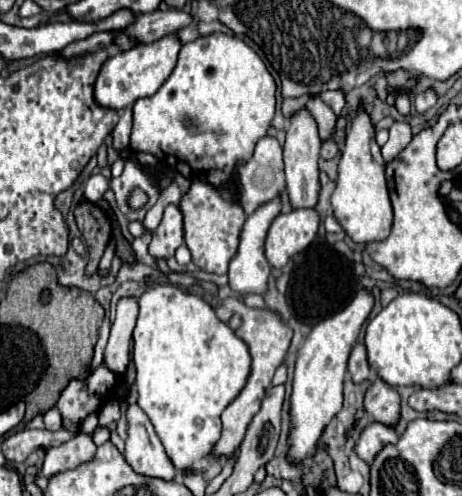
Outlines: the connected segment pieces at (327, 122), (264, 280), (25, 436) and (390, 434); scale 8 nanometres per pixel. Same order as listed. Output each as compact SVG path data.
M311 96L307 102L307 112L313 116L313 120L317 122L319 128L319 138L321 140L329 140L337 122L337 116L333 114L333 110L319 98L319 96Z
M275 198L267 204L263 204L261 208L257 208L251 216L247 216L243 232L241 232L241 242L239 242L239 250L237 256L231 260L229 264L229 286L233 292L241 294L241 298L245 294L265 294L269 290L269 276L271 276L271 266L267 266L267 258L263 258L263 242L267 236L267 230L273 222L273 218L281 212L281 200Z
M21 430L11 434L3 444L1 444L1 452L9 462L25 462L27 456L31 452L35 452L37 448L51 448L51 446L59 446L69 442L71 438L75 438L77 432L73 430Z
M373 422L363 430L361 438L355 444L355 452L357 452L357 456L361 460L371 464L373 458L379 454L379 450L383 446L395 444L395 442L397 442L397 434L395 434L395 430L391 426L383 426L379 422Z

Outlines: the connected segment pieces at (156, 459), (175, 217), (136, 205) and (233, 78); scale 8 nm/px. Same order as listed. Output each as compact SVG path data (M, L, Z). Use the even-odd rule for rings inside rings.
M129 404L125 410L127 418L127 440L125 440L125 460L135 472L153 478L175 478L175 466L167 458L159 436L147 414L137 406Z
M167 206L159 228L153 232L149 252L153 258L169 258L183 244L183 212L179 206Z
M135 188L135 190L131 192L131 196L129 196L127 204L129 204L129 208L139 210L139 208L143 208L143 206L147 204L147 200L149 200L149 196L147 196L147 194L145 194L141 188Z
M211 34L211 36L201 36L185 46L181 46L179 50L179 60L177 60L177 66L175 70L171 72L171 76L165 80L165 84L157 90L157 94L153 94L151 98L141 98L133 104L133 132L131 132L131 148L135 152L145 152L145 154L153 154L155 158L159 158L165 168L169 170L177 170L181 172L185 178L189 180L203 180L211 186L223 186L223 182L227 182L227 178L233 180L235 176L235 166L239 166L239 162L245 162L247 158L251 158L251 150L255 148L255 142L259 138L263 138L269 130L269 124L273 120L273 114L275 114L275 80L271 78L269 70L265 68L265 64L261 62L261 58L243 42L239 40L237 36L227 36L227 34Z

